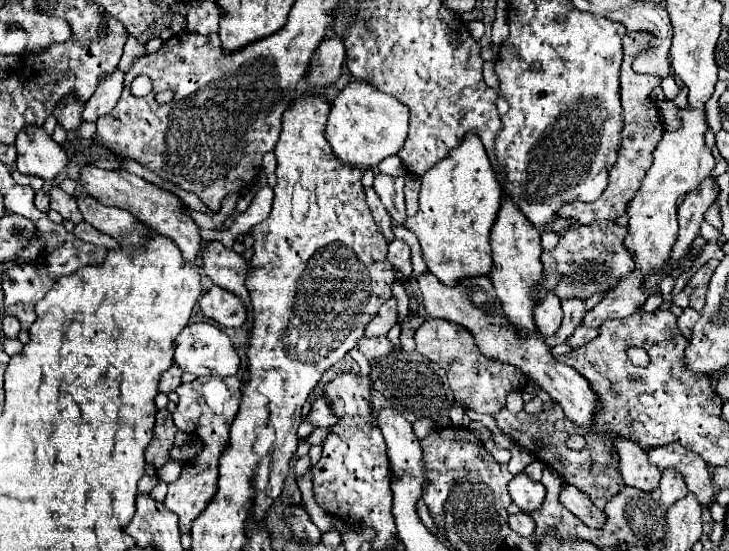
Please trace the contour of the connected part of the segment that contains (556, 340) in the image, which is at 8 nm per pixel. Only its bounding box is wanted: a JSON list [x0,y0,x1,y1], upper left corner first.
[545,299,585,347]

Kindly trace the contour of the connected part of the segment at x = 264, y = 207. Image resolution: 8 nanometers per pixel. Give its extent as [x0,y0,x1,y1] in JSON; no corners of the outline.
[201,185,273,247]

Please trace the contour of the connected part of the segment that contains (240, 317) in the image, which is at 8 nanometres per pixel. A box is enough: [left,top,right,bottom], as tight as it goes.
[199,285,247,329]

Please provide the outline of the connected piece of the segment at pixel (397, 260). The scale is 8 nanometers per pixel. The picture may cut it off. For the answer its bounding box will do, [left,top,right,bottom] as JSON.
[387,239,411,277]

